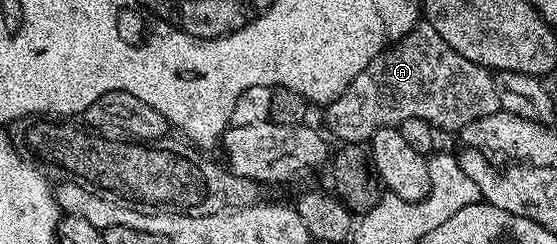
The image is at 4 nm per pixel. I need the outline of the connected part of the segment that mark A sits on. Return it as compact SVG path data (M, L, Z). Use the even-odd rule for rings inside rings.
M416 26L409 34L405 34L400 40L395 41L390 48L386 48L349 86L344 88L343 93L333 103L326 105L327 128L326 131L332 137L343 140L347 144L359 144L366 141L379 128L393 128L405 118L425 118L431 127L436 130L458 133L469 122L477 118L485 118L489 114L500 111L499 99L497 98L497 86L494 75L480 64L469 62L469 58L461 58L437 30L426 26Z

